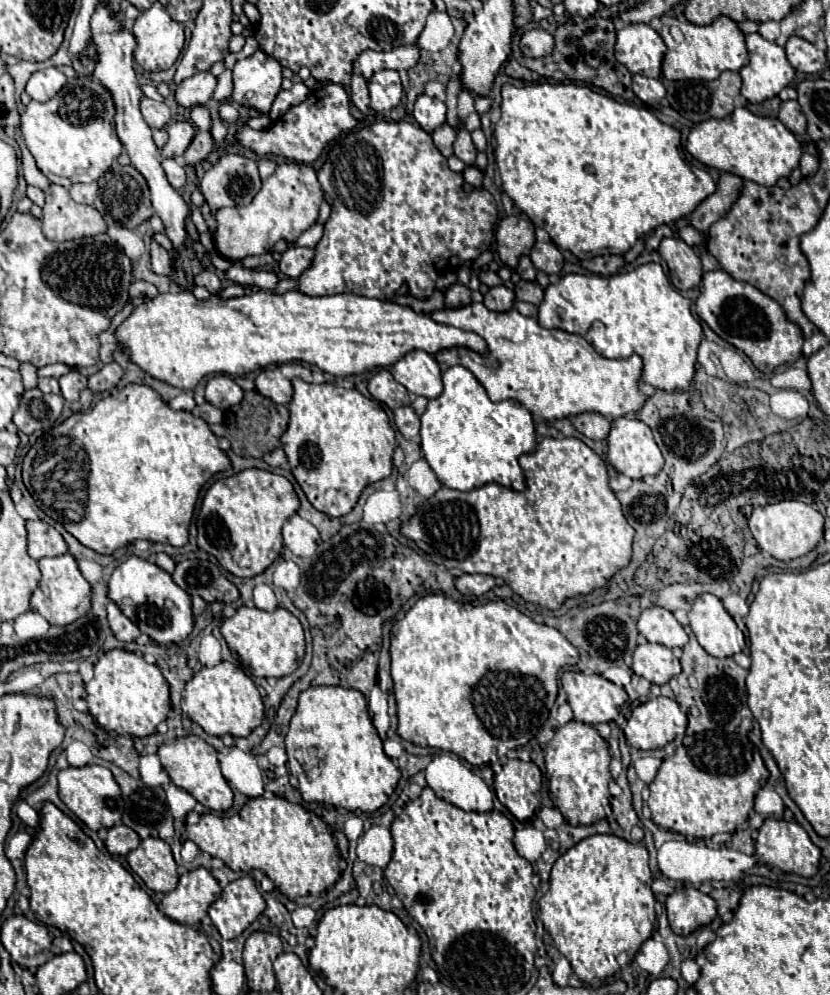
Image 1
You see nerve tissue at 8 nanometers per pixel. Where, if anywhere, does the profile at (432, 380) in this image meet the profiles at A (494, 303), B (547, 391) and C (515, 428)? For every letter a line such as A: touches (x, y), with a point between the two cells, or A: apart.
A: apart
B: touches (437, 361)
C: touches (442, 386)

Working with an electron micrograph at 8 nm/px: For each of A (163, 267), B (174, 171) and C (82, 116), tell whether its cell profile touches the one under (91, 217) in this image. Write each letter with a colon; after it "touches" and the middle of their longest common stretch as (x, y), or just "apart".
A: apart
B: apart
C: touches (61, 185)

